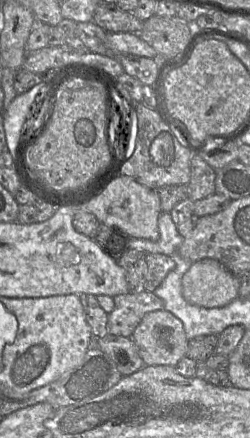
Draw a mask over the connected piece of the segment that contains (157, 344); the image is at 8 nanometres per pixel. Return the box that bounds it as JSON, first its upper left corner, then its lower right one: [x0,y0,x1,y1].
[131,309,189,367]

